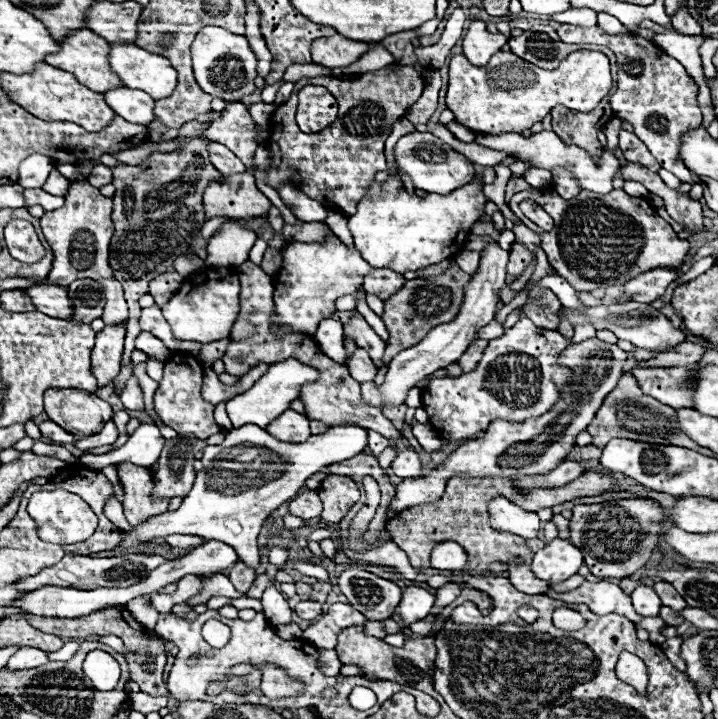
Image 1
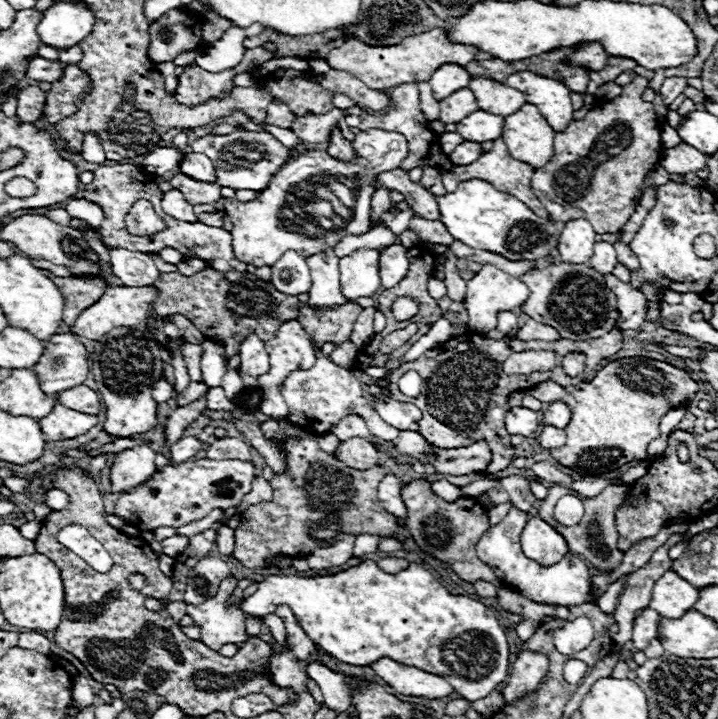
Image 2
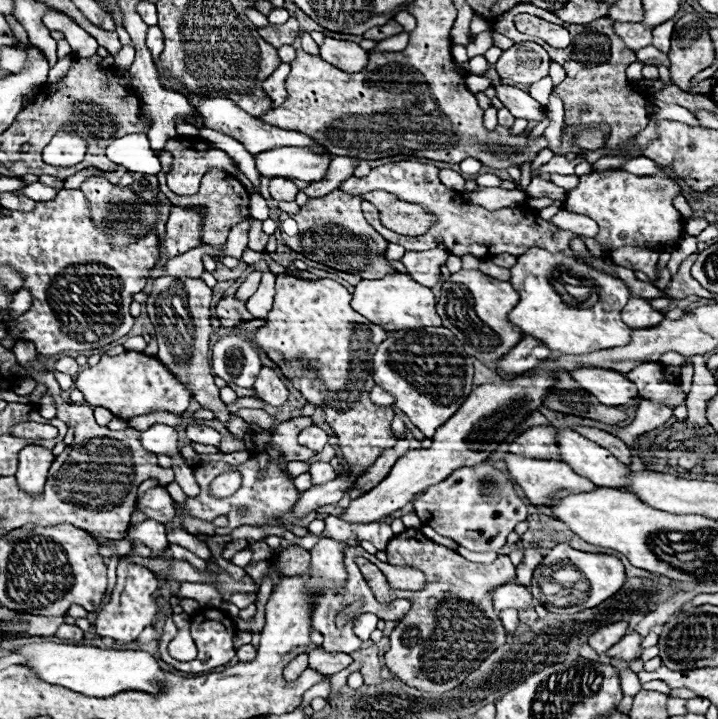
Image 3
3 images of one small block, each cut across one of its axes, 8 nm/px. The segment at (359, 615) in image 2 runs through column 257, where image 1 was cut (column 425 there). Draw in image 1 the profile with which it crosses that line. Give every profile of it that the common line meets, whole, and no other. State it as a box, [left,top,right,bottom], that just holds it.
[396,584,434,628]

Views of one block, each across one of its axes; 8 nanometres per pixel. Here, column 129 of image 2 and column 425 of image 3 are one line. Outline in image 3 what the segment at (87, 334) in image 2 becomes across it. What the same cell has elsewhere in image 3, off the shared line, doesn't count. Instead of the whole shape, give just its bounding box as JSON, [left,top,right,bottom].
[352,272,440,332]

